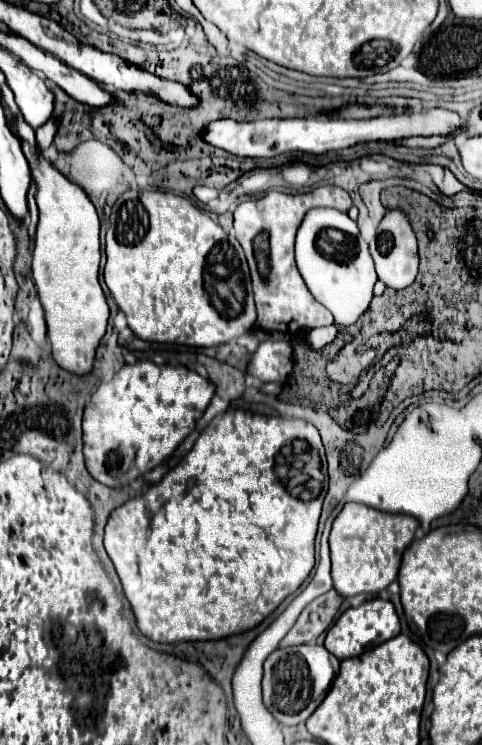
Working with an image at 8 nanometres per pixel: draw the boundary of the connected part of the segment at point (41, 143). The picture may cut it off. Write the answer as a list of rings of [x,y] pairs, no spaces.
[[[49,119],[45,125],[37,127],[35,129],[35,141],[37,141],[37,153],[45,151],[51,143],[53,143],[53,137],[55,137],[55,131],[57,131],[57,119]]]

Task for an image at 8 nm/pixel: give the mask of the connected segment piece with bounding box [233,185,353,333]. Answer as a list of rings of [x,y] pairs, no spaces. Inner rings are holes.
[[[321,185],[315,187],[309,193],[301,193],[301,195],[291,195],[291,193],[279,193],[279,191],[269,191],[263,197],[257,199],[249,199],[237,205],[237,209],[233,211],[233,229],[235,229],[235,237],[241,243],[245,255],[247,255],[247,263],[249,271],[251,271],[251,279],[253,279],[253,291],[255,291],[255,303],[257,303],[257,321],[255,325],[261,331],[301,331],[305,327],[323,327],[323,325],[331,325],[333,323],[333,315],[319,303],[313,299],[313,295],[309,293],[309,289],[303,283],[301,273],[295,267],[295,257],[293,257],[293,245],[295,245],[295,233],[305,217],[305,213],[313,207],[333,207],[337,211],[347,213],[351,207],[351,197],[345,189],[337,187],[337,185]],[[257,233],[269,233],[269,275],[267,279],[259,279],[255,281],[255,271],[258,271],[257,262],[254,255],[253,239]]]

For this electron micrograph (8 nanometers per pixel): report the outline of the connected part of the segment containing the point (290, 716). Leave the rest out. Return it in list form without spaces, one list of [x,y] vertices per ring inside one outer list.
[[[295,645],[277,649],[265,661],[263,703],[281,725],[299,725],[307,721],[309,715],[325,699],[337,673],[337,657],[333,657],[323,645]]]

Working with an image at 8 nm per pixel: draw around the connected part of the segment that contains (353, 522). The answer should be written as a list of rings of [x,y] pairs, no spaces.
[[[345,503],[341,513],[333,521],[329,545],[331,545],[331,575],[333,575],[333,587],[343,597],[353,597],[359,593],[379,593],[389,583],[397,579],[397,571],[403,557],[403,547],[407,549],[415,537],[415,531],[419,527],[419,521],[411,515],[393,515],[393,513],[381,513],[373,507],[361,505],[361,503]]]

